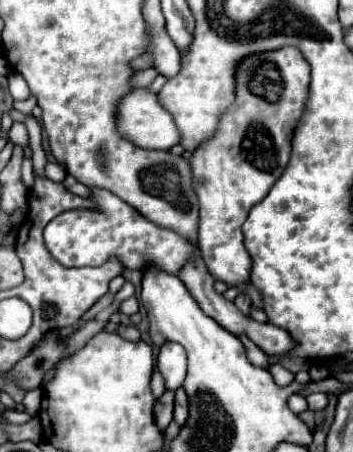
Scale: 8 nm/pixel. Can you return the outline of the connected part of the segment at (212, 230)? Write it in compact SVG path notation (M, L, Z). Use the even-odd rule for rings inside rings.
M287 46L275 52L263 52L253 58L245 58L237 72L237 100L223 114L217 134L195 150L191 158L191 170L193 170L193 186L201 206L199 248L215 280L225 280L227 284L241 284L243 280L249 280L251 258L243 246L241 226L247 218L247 212L257 202L261 202L261 198L267 196L273 182L277 182L277 178L283 174L291 156L293 130L301 120L307 96L309 96L309 64L305 62L305 58L297 48Z

